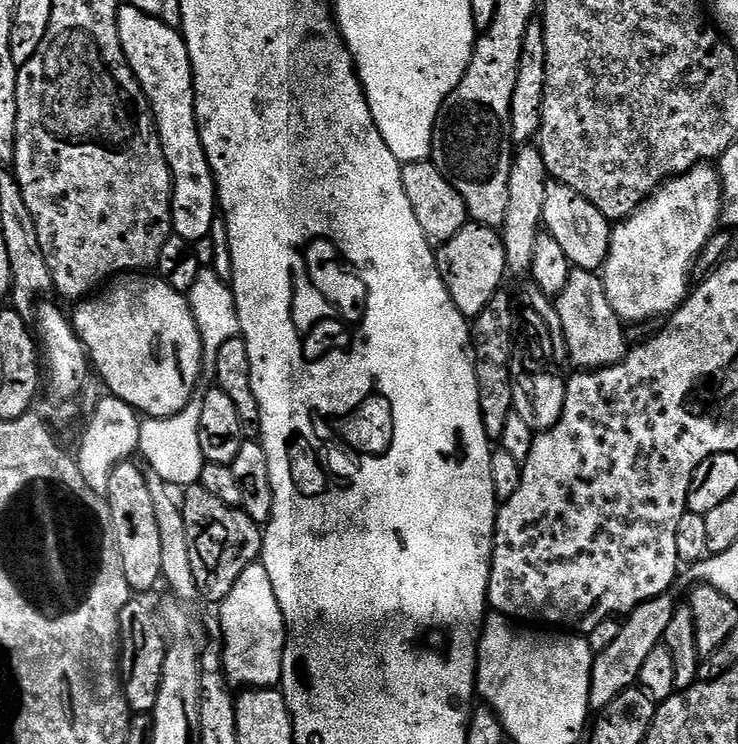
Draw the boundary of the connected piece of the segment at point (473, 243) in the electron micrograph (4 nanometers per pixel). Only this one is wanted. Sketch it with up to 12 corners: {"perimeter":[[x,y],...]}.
{"perimeter":[[469,222],[435,249],[454,306],[484,316],[508,272],[501,233]]}

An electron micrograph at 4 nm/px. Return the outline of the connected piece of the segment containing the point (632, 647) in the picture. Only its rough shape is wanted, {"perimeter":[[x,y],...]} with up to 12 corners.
{"perimeter":[[671,595],[639,604],[592,661],[590,705],[605,708],[640,679],[664,638]]}

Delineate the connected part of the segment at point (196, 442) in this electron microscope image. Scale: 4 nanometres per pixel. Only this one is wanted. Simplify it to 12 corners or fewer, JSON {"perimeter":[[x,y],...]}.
{"perimeter":[[202,406],[141,423],[139,455],[183,490],[200,483]]}

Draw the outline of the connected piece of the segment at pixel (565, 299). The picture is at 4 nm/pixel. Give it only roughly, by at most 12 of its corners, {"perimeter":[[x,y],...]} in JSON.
{"perimeter":[[573,268],[555,297],[580,370],[628,355],[597,273]]}

